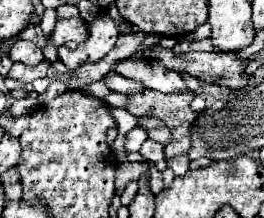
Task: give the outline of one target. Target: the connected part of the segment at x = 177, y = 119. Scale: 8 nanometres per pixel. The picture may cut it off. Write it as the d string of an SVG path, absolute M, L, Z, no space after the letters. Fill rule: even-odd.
M145 88L141 94L129 96L127 112L133 116L157 116L167 124L171 130L171 142L165 148L169 148L169 158L173 158L177 154L187 154L191 146L189 126L193 126L199 116L191 110L193 96L195 94L189 90L163 94Z

